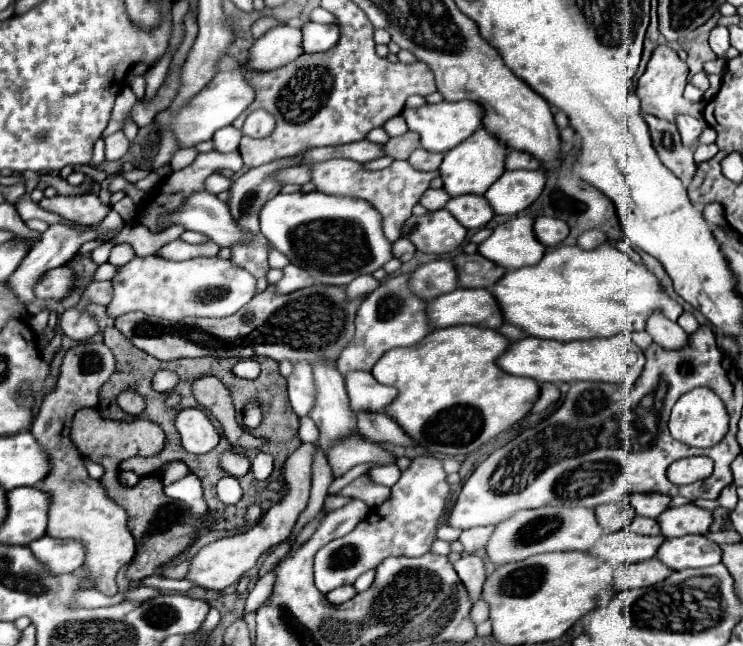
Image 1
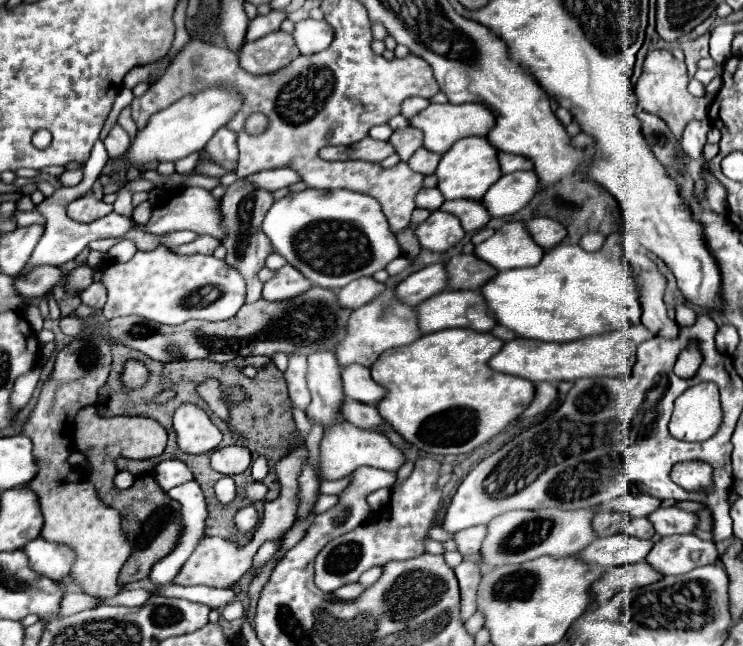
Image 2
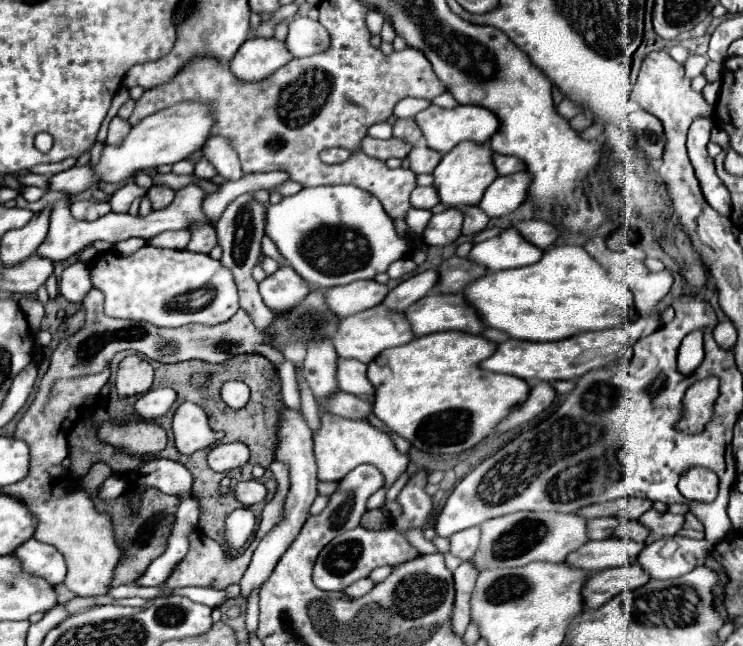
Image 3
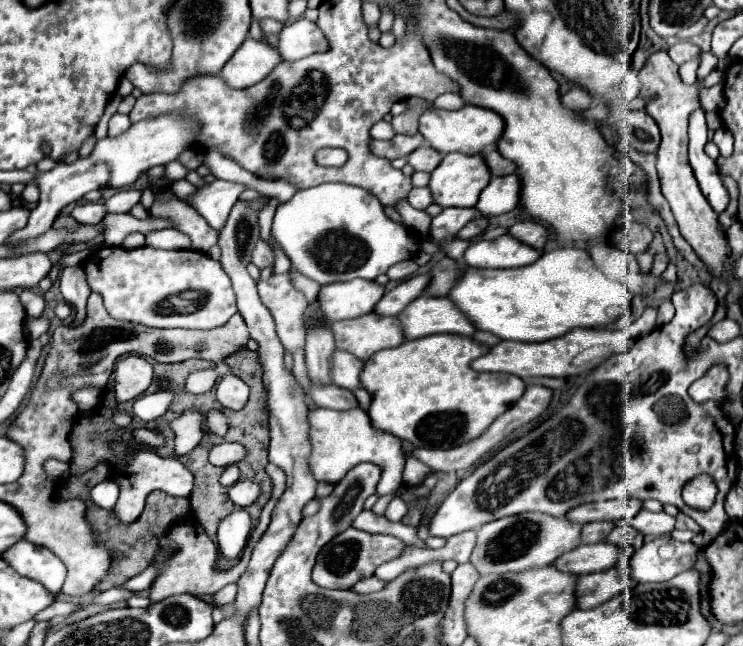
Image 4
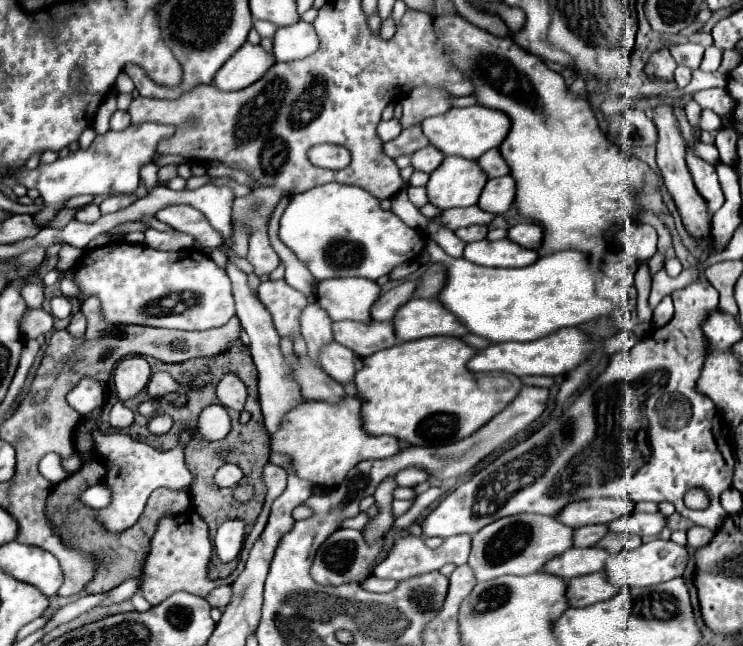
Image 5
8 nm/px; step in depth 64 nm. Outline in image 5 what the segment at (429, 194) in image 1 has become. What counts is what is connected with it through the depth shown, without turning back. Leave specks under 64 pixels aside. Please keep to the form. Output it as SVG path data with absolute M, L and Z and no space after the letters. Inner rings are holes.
M410 186L410 188L408 188L408 198L410 198L410 202L412 202L416 208L424 206L424 204L428 202L426 188L414 188L414 186Z

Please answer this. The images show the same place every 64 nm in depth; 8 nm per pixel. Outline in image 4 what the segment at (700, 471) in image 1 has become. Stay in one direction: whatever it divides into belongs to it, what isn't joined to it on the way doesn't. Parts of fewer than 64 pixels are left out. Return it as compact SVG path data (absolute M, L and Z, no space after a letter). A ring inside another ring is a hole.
M707 474L696 476L694 480L690 480L684 490L682 490L682 498L688 506L703 510L705 503L713 503L717 494L717 488L714 480Z

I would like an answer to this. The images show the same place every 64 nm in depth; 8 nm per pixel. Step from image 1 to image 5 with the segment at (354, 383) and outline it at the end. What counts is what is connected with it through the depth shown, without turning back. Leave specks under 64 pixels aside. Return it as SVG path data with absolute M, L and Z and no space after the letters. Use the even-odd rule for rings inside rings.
M330 342L320 350L320 366L340 384L354 380L354 352L342 344Z

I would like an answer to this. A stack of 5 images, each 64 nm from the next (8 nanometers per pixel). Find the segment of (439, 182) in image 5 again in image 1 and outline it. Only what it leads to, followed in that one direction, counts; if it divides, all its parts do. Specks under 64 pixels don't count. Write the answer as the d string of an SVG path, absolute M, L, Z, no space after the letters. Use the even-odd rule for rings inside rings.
M484 128L476 130L470 138L454 146L450 152L444 154L444 160L438 168L440 178L444 182L444 190L454 198L454 196L464 196L464 194L478 194L482 196L502 174L504 174L504 156L506 148L502 142L498 142L492 134L488 134Z

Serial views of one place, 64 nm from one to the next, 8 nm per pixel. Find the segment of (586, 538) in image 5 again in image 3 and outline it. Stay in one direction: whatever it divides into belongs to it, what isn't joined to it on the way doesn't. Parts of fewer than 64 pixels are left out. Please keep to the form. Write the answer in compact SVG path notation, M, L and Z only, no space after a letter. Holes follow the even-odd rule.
M594 518L594 520L588 520L588 538L590 540L610 538L618 524L620 524L618 518Z

